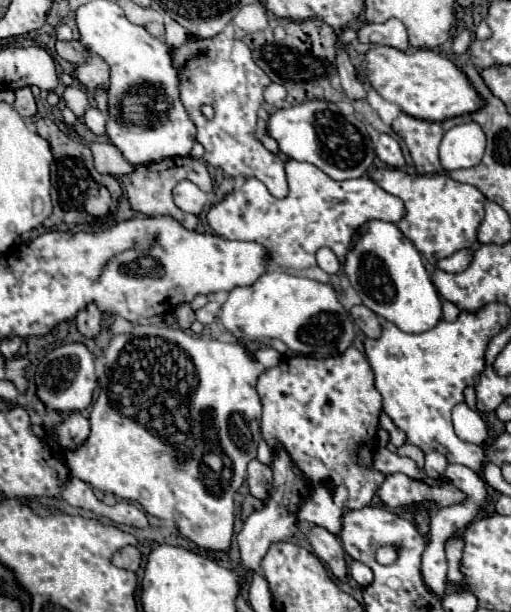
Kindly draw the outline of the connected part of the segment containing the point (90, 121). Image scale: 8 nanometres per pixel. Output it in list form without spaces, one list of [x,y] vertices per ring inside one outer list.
[[[97,107],[93,109],[87,109],[85,113],[85,125],[95,133],[95,135],[105,135],[105,121],[107,121],[107,115],[103,111],[99,111]]]

